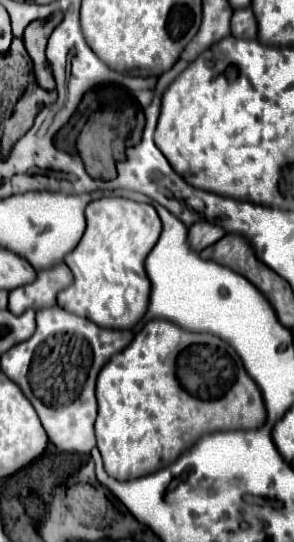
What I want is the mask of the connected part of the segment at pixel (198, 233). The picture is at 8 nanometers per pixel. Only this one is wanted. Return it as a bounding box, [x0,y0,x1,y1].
[189,222,225,252]

